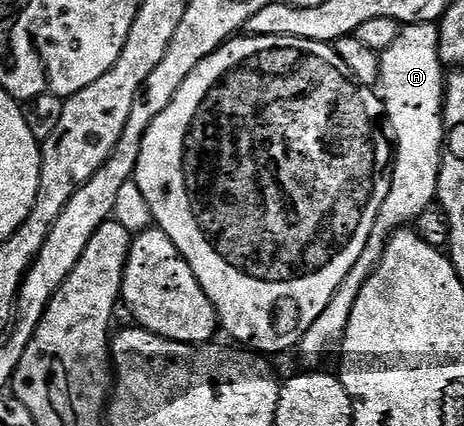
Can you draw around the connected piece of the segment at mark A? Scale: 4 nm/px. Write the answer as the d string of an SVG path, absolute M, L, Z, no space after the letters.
M409 22L401 25L398 40L390 44L380 55L380 80L379 85L384 86L382 97L384 99L384 112L387 125L390 127L391 137L394 139L394 161L392 163L392 183L390 192L378 212L378 220L374 220L374 228L370 232L370 240L366 240L366 248L362 248L362 256L354 260L354 268L338 284L338 292L330 296L330 304L322 311L322 316L306 328L306 336L302 336L298 347L298 355L305 362L305 367L312 368L316 361L335 347L341 341L348 327L350 312L354 312L354 300L358 300L358 292L366 284L366 280L374 272L374 268L382 260L384 249L388 246L388 240L397 230L412 224L412 221L427 208L437 201L436 189L438 188L438 176L440 175L440 160L444 156L444 143L446 131L444 128L444 87L446 85L446 67L440 61L440 32L437 23L434 22Z

